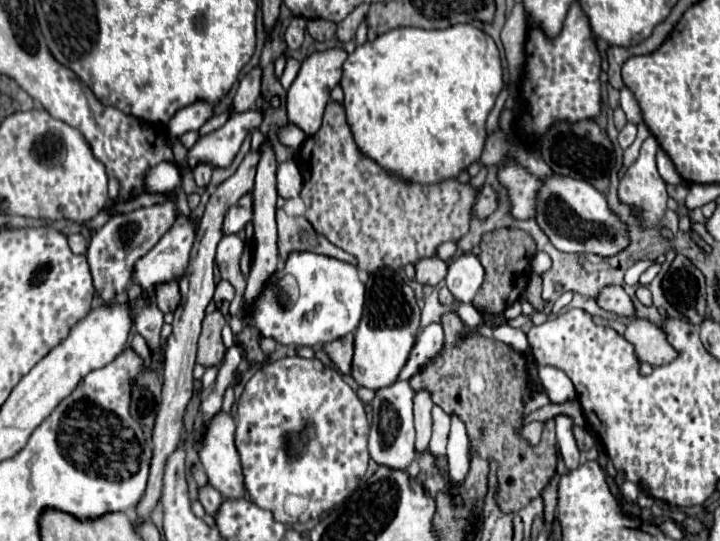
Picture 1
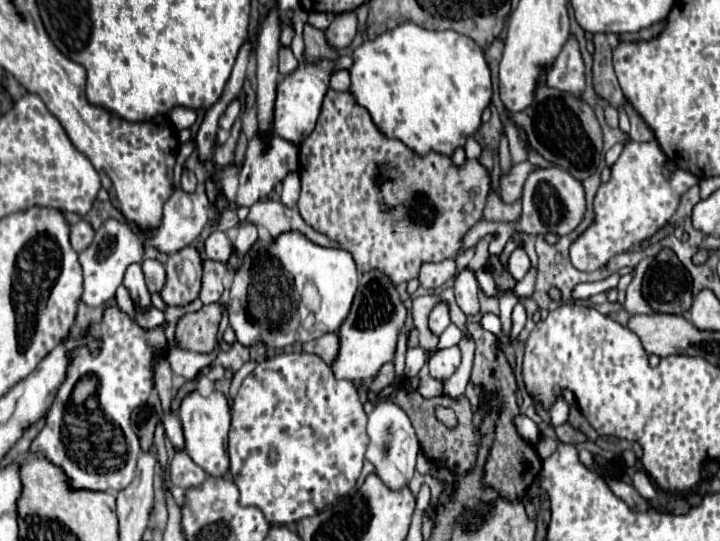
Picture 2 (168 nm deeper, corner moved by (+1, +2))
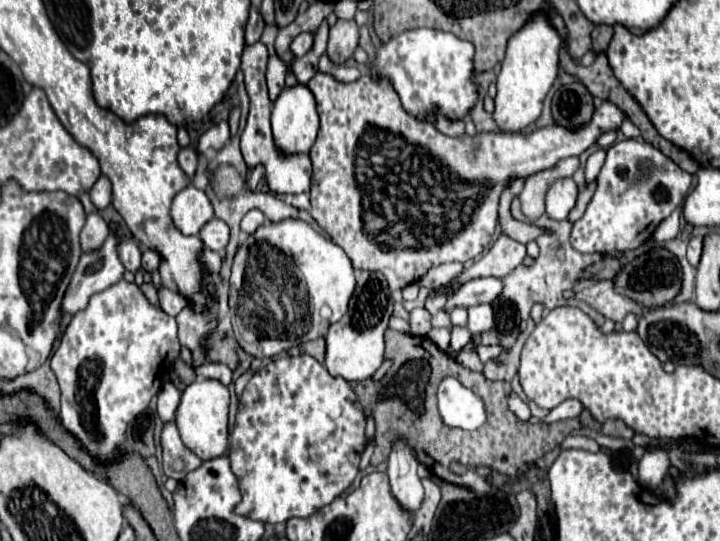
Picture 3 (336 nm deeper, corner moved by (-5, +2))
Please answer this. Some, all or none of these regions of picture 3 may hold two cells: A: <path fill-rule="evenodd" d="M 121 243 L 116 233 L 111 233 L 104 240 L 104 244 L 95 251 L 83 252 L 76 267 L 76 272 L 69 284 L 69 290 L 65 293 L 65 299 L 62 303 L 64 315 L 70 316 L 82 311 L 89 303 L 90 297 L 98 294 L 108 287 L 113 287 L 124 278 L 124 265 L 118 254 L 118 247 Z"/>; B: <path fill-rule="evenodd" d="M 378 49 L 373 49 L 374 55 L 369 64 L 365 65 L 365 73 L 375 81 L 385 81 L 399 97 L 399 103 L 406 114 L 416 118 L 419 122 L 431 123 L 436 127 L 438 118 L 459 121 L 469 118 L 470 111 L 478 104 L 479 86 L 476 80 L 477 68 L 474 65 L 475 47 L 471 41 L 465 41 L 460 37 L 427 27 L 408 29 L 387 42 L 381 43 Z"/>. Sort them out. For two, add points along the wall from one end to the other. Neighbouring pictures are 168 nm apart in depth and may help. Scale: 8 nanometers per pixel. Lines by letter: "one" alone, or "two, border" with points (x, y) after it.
A: one
B: one

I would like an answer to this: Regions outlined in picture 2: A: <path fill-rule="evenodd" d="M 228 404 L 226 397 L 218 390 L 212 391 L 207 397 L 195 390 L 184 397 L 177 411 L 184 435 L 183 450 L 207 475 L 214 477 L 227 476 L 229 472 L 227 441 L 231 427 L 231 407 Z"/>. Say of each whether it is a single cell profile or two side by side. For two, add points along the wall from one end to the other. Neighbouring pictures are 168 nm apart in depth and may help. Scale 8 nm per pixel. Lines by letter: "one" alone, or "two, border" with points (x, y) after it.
A: one

